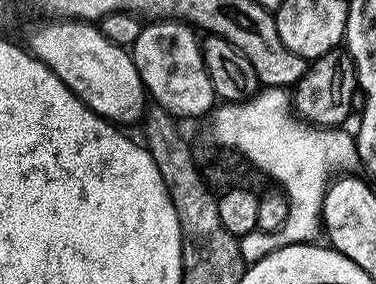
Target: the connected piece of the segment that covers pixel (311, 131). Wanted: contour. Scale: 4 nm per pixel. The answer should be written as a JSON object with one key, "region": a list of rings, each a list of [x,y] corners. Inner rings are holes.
{"region":[[[268,87],[262,88],[249,101],[218,104],[208,121],[215,144],[242,153],[255,168],[270,173],[289,198],[283,227],[273,233],[254,231],[239,239],[246,266],[254,265],[276,249],[316,242],[323,229],[321,204],[325,198],[326,182],[331,177],[329,172],[333,165],[349,165],[358,160],[354,134],[344,133],[341,127],[318,127],[302,121],[295,114],[290,90]]]}

